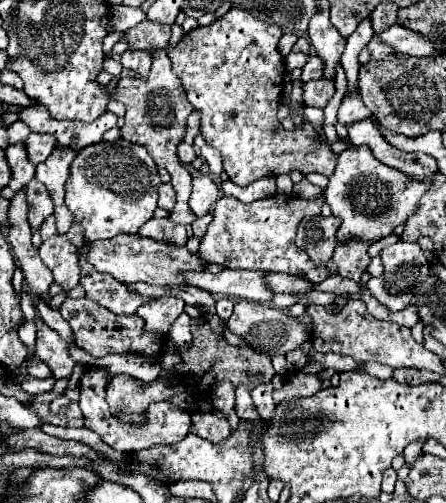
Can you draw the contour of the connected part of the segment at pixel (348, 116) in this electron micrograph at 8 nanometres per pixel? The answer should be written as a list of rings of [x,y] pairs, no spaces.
[[[360,93],[348,95],[348,97],[342,101],[340,109],[338,109],[338,121],[340,121],[344,127],[346,127],[348,123],[352,125],[352,123],[358,123],[358,121],[368,119],[368,117],[372,117],[372,113],[364,107],[364,103],[362,103],[362,99],[360,99]]]

